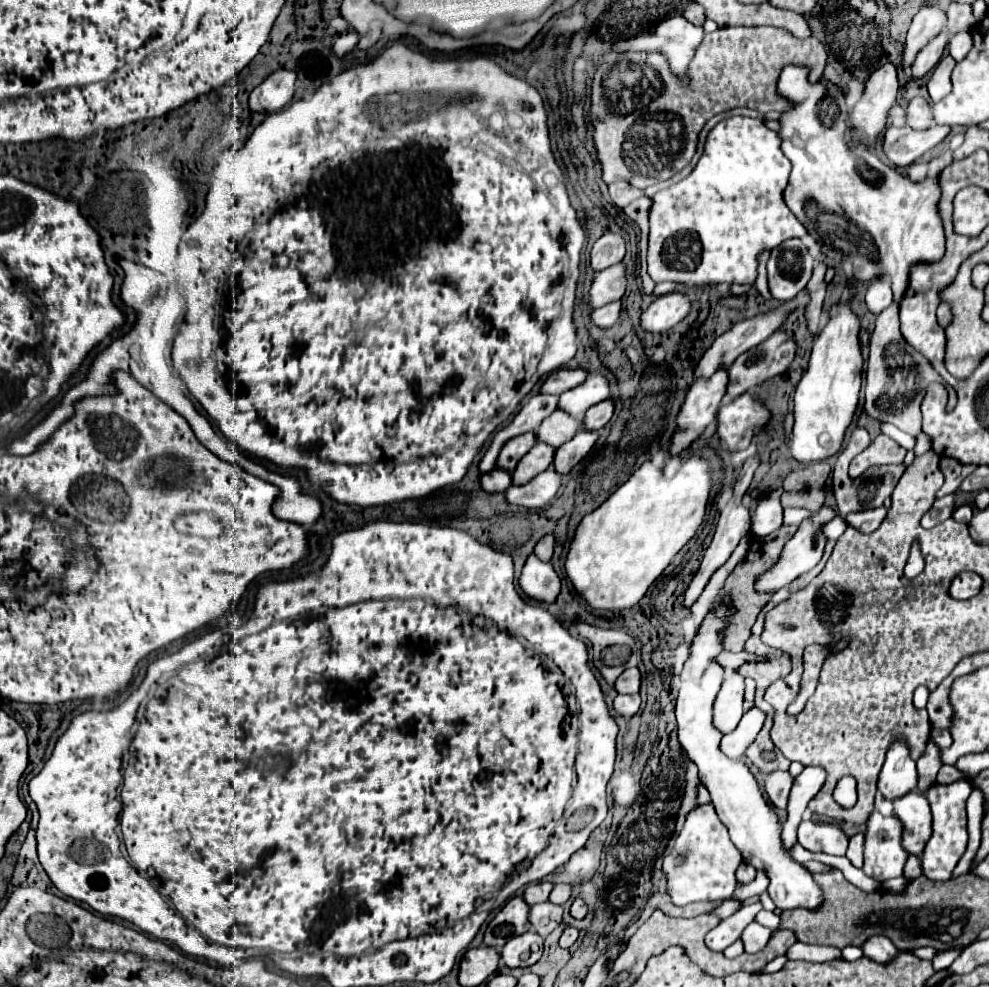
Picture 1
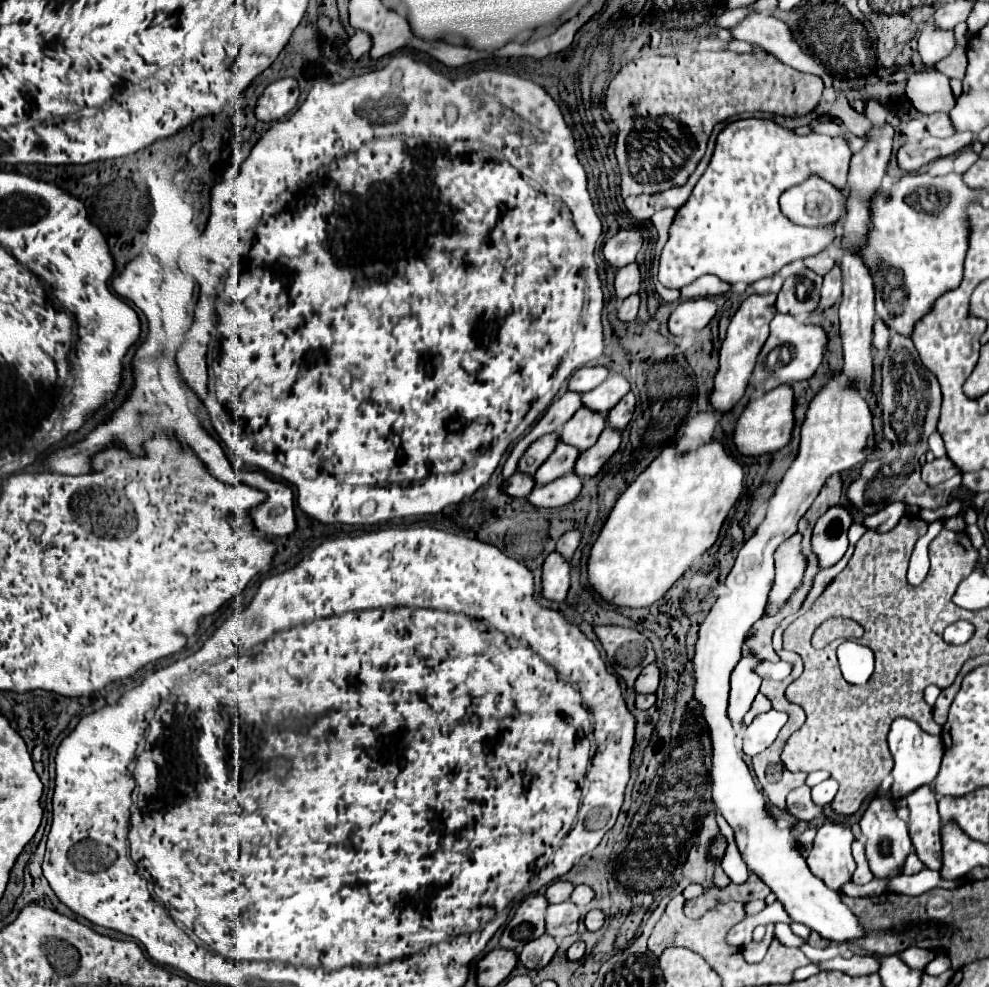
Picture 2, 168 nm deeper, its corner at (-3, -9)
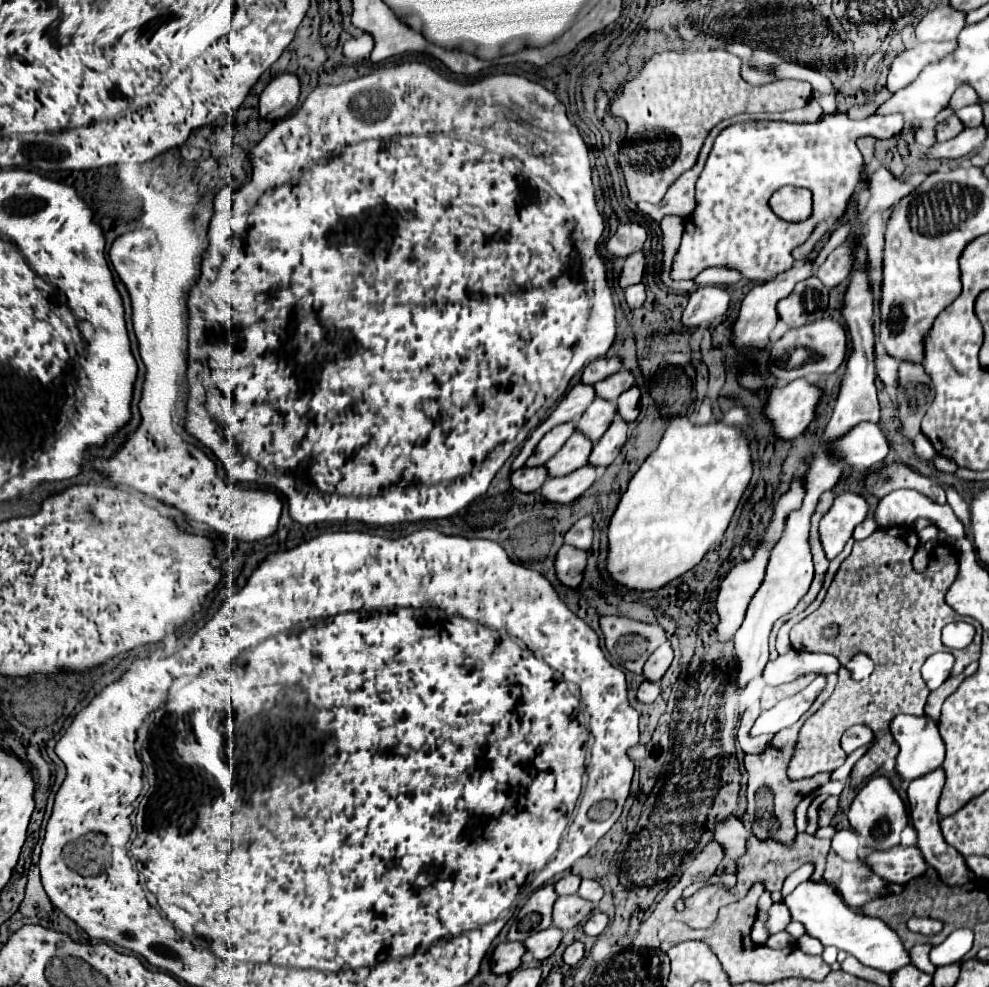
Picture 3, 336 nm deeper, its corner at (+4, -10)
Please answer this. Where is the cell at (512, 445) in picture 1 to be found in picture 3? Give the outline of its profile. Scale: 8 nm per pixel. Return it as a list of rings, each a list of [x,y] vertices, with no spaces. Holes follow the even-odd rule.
[[[566,423],[566,425],[558,425],[552,431],[548,431],[540,443],[536,445],[534,453],[528,457],[526,467],[540,467],[544,465],[564,443],[566,439],[576,431],[576,423]]]

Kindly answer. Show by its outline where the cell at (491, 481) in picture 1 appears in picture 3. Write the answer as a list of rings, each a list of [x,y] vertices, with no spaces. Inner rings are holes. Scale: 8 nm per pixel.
[[[522,467],[510,475],[510,483],[514,489],[518,489],[522,493],[532,493],[532,491],[538,491],[542,487],[546,477],[548,475],[546,475],[544,467],[532,467],[532,469]]]

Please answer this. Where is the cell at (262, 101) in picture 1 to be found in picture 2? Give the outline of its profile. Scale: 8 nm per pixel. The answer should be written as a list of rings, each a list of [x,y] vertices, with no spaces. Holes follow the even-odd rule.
[[[281,78],[269,84],[263,92],[263,96],[257,102],[255,116],[263,122],[273,122],[285,118],[299,100],[299,86],[295,78]]]

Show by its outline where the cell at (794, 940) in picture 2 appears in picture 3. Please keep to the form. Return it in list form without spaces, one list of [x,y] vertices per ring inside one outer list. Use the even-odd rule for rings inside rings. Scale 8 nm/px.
[[[780,931],[780,933],[770,935],[770,939],[766,941],[766,947],[770,947],[770,949],[784,949],[784,947],[788,947],[792,943],[794,943],[794,937],[790,937],[786,931]]]

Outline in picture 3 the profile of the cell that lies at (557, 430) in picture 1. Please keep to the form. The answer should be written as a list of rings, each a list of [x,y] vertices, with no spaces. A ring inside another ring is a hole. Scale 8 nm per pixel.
[[[596,397],[590,403],[590,407],[584,411],[584,415],[580,417],[576,429],[580,433],[584,433],[592,443],[596,443],[604,435],[604,431],[608,429],[608,425],[612,423],[614,415],[616,415],[616,405]]]

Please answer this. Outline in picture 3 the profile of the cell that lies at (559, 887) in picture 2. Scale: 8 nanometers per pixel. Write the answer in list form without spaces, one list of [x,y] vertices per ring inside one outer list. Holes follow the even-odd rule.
[[[564,875],[560,881],[554,883],[554,889],[558,895],[572,895],[578,891],[578,885],[580,885],[580,877],[578,875]]]

